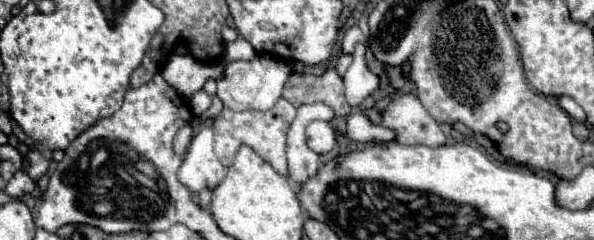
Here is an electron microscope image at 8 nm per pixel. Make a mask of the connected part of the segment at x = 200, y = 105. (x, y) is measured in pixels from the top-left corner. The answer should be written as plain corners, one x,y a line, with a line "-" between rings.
203,90
195,92
191,98
189,98
189,108
191,112
197,116
197,114
203,114
207,108
211,106
211,96
207,96

